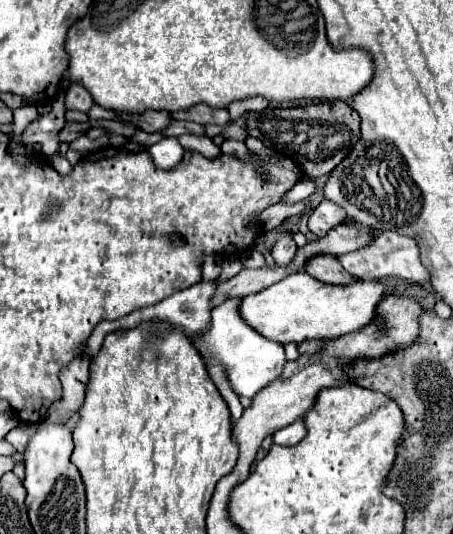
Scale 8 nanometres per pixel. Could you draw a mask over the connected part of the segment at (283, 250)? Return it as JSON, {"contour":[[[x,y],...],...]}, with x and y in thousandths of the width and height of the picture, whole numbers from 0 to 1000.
{"contour":[[[625,442],[607,464],[603,464],[603,483],[607,491],[616,491],[616,498],[634,498],[634,491],[642,491],[642,483],[651,483],[651,468],[656,468],[656,457],[647,446],[638,442]]]}

